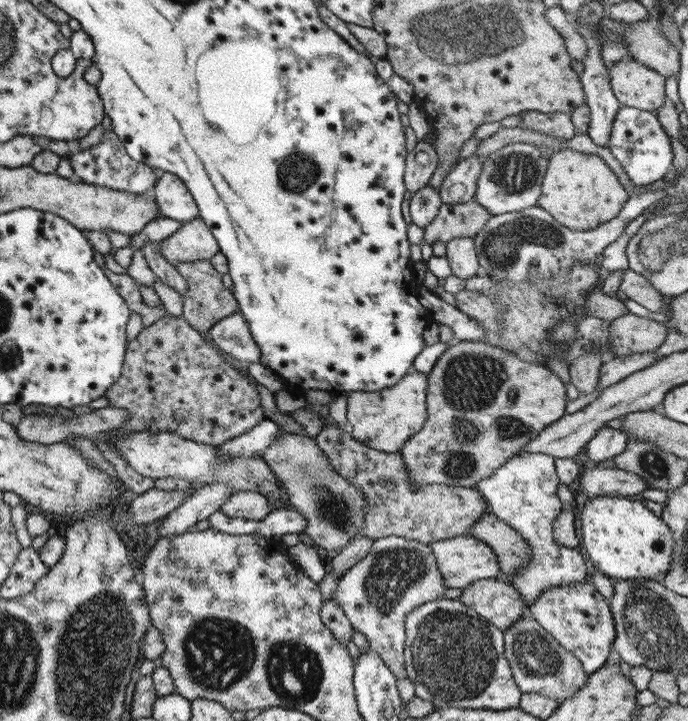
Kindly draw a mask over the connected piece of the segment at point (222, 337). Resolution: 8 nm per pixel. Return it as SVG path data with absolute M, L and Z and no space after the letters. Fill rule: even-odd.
M240 312L231 314L216 322L209 330L212 342L224 353L228 353L234 359L243 364L250 362L260 363L260 349L252 335L246 319L241 316Z

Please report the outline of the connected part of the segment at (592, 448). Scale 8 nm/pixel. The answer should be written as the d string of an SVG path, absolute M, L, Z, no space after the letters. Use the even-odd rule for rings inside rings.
M602 426L591 442L586 445L586 456L592 462L604 462L618 456L627 447L628 435L620 430L610 429L609 426Z

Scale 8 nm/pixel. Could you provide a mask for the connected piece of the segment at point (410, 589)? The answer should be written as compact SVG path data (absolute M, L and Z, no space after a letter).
M387 536L373 541L370 552L339 579L334 599L343 608L353 628L366 636L369 645L396 675L407 678L405 667L406 615L418 605L442 599L444 580L429 544Z

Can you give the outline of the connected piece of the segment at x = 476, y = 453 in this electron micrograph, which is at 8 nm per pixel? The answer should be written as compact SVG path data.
M454 341L450 343L450 346L443 353L444 354L438 358L436 364L434 364L434 368L432 368L430 373L427 374L427 417L425 418L426 422L424 427L401 447L399 453L402 455L409 478L411 478L411 481L413 482L413 486L444 484L446 486L470 488L474 487L475 484L480 482L483 478L492 476L497 468L500 468L507 460L514 457L515 454L517 454L521 448L527 446L532 439L536 439L546 426L550 426L553 422L556 422L559 418L562 418L562 416L565 415L566 403L568 401L566 387L561 381L561 378L547 367L538 366L538 364L532 364L532 362L525 362L520 359L519 356L516 356L516 354L512 354L512 351L488 343L480 341Z

